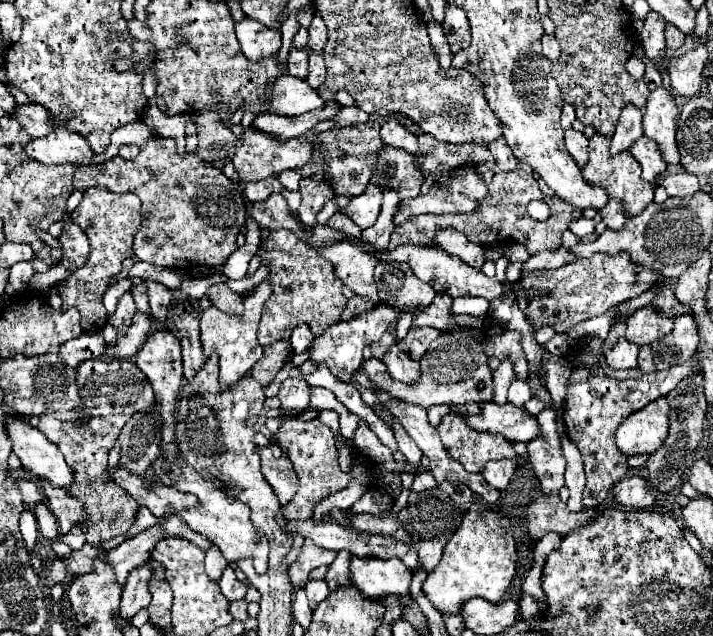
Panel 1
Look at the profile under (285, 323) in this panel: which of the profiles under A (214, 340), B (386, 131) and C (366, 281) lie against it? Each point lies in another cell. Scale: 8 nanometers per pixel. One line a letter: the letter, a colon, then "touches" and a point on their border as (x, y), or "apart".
A: touches (261, 313)
B: apart
C: touches (332, 266)

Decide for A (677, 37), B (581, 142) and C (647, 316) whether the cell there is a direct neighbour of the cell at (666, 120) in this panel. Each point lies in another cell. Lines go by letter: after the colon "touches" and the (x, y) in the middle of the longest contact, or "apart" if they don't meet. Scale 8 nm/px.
A: apart
B: apart
C: apart

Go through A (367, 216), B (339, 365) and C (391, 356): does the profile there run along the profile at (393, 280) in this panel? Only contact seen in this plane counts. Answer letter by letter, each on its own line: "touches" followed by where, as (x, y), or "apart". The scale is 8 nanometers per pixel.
A: apart
B: touches (392, 307)
C: apart

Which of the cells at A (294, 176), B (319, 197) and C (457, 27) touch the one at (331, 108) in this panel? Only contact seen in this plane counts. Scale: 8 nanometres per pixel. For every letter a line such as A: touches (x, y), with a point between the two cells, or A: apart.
A: apart
B: apart
C: apart

